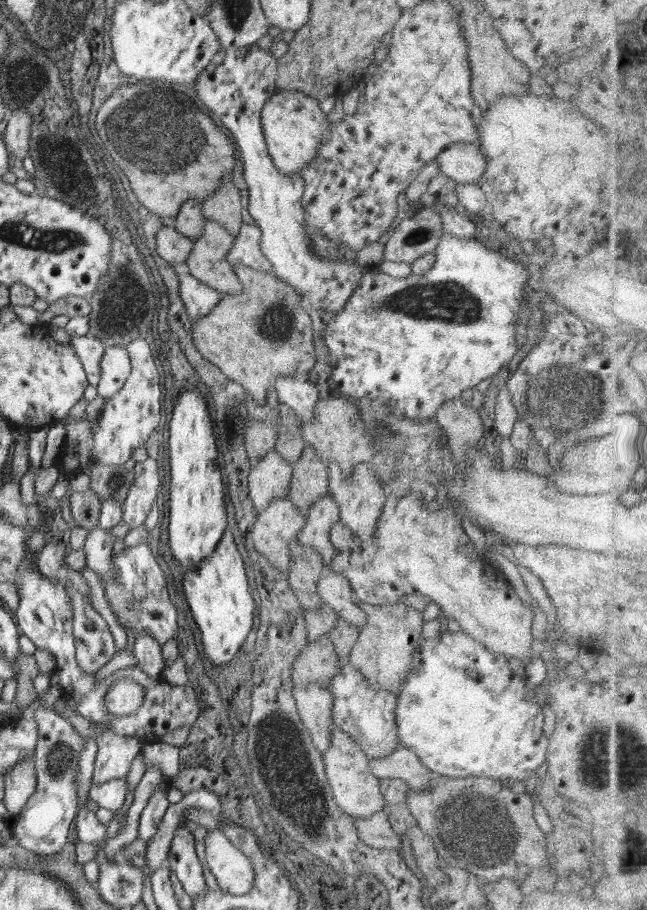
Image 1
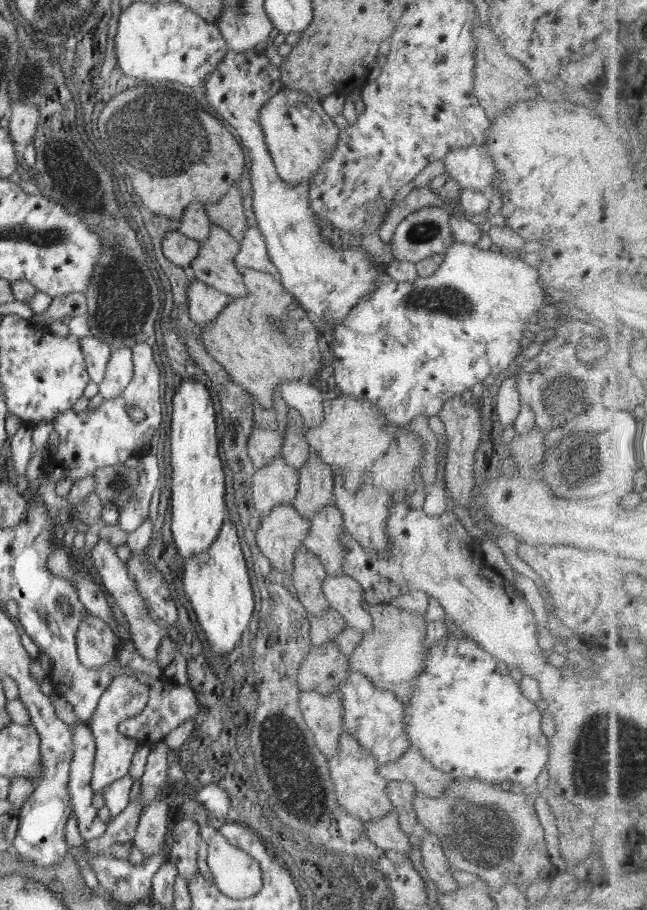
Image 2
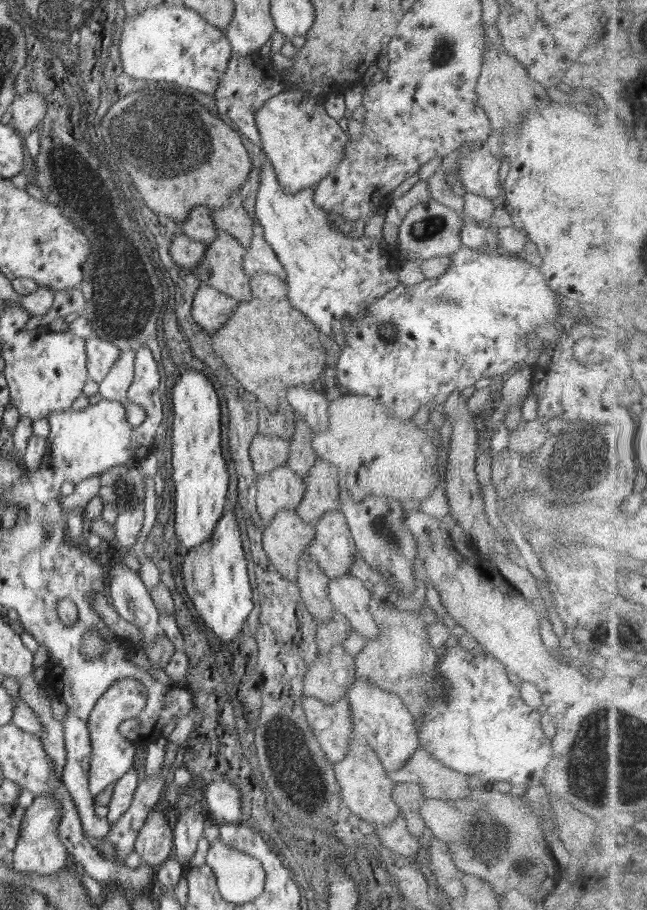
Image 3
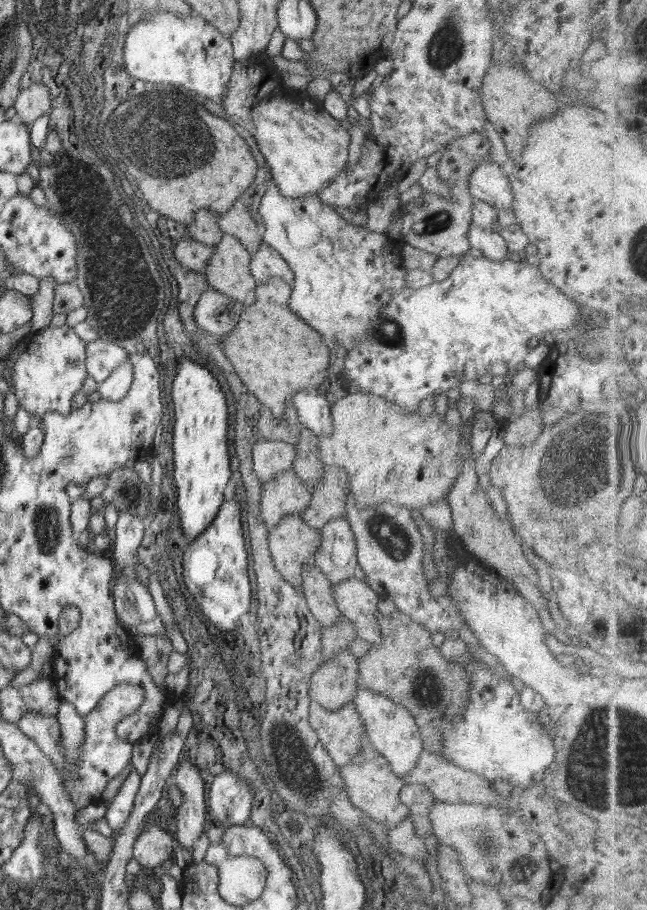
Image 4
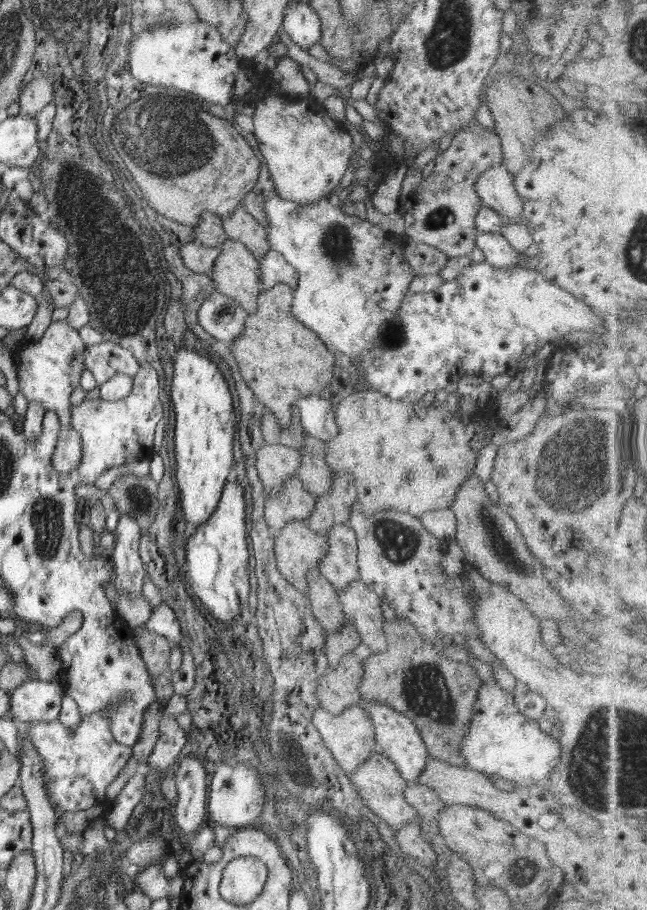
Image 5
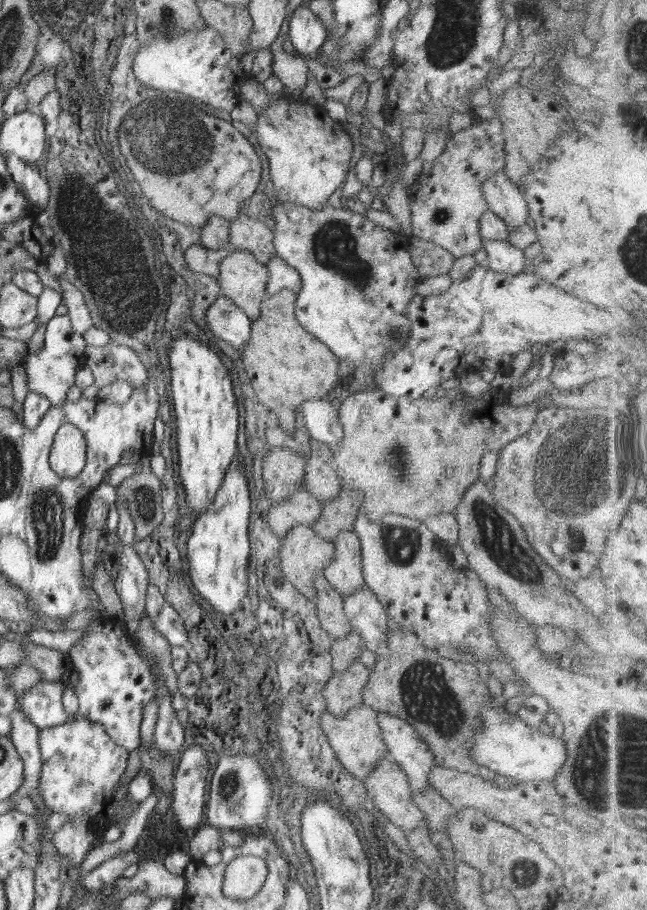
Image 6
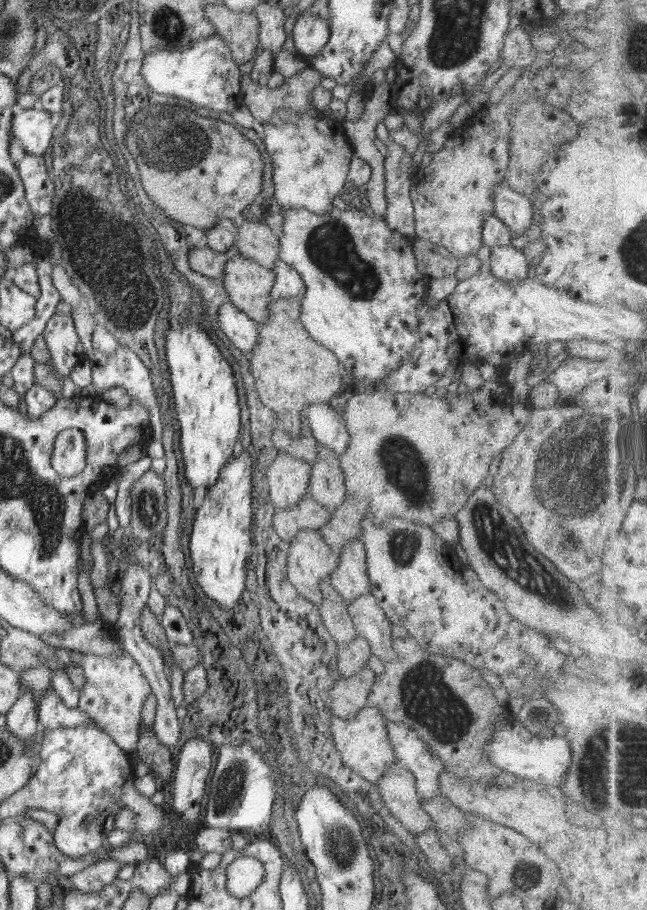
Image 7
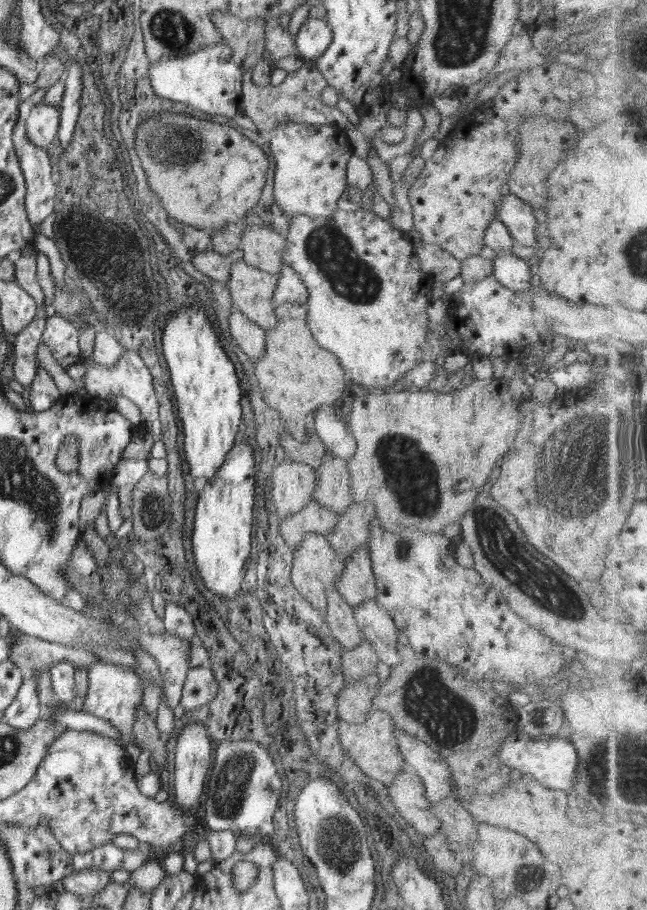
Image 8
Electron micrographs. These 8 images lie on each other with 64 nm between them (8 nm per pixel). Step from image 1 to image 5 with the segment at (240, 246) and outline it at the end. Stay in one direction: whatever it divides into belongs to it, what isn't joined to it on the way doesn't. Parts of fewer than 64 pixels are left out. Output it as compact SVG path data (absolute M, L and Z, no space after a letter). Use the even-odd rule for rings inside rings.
M274 249L263 256L262 260L258 260L261 272L261 288L262 290L270 290L277 284L284 284L295 289L298 284L297 270L288 264L288 261Z

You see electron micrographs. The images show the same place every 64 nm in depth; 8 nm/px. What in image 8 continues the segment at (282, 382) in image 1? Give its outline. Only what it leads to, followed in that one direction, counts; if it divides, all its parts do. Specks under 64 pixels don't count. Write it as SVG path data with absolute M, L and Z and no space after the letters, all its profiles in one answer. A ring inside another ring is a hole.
M330 405L315 410L314 428L328 452L336 459L348 461L356 451L355 434L347 423L340 421L338 408Z

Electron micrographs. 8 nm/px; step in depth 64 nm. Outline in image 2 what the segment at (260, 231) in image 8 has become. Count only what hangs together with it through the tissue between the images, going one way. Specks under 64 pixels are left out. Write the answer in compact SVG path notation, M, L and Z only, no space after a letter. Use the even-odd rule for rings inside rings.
M233 184L229 191L217 202L206 204L207 214L212 222L227 230L241 242L245 237L246 216L242 211L242 197L239 184Z

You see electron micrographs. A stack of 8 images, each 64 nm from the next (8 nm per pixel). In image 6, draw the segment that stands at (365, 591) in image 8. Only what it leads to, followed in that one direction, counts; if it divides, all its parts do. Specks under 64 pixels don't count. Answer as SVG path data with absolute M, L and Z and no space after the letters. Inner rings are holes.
M354 530L341 532L334 542L333 561L323 570L326 580L343 597L365 586L362 572L361 542Z

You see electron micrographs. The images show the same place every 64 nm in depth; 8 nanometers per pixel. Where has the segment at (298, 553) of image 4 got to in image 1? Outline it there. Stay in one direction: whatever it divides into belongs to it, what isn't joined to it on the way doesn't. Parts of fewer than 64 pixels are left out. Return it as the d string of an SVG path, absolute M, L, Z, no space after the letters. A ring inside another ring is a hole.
M288 497L273 498L271 503L260 513L258 513L254 530L249 537L252 538L254 548L276 568L284 572L290 570L291 562L291 542L297 540L297 535L305 525L305 514L292 504Z

